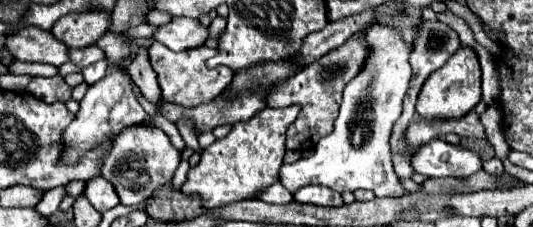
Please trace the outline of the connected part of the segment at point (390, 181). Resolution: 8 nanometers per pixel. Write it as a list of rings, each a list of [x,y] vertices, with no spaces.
[[[373,25],[367,41],[371,55],[363,71],[345,85],[333,133],[319,139],[311,157],[281,167],[279,181],[289,193],[295,193],[295,189],[305,185],[325,185],[337,193],[369,189],[375,197],[409,195],[409,191],[401,187],[399,177],[393,173],[393,163],[389,161],[389,129],[401,115],[403,97],[411,79],[409,49],[401,33],[383,25]]]

